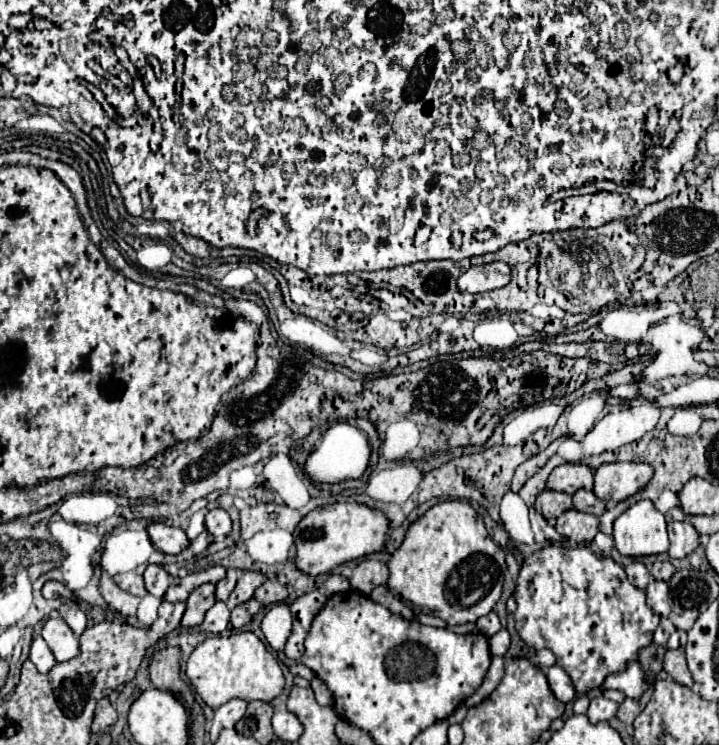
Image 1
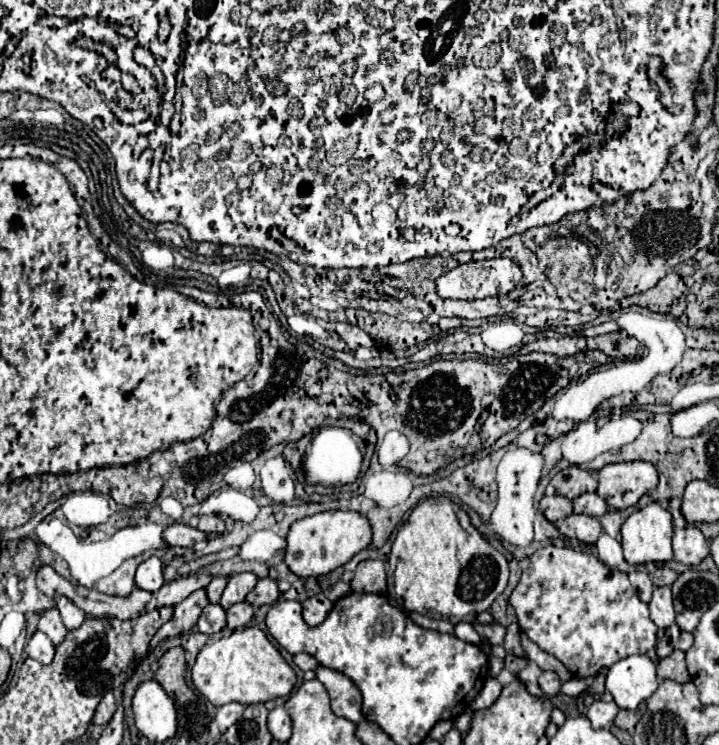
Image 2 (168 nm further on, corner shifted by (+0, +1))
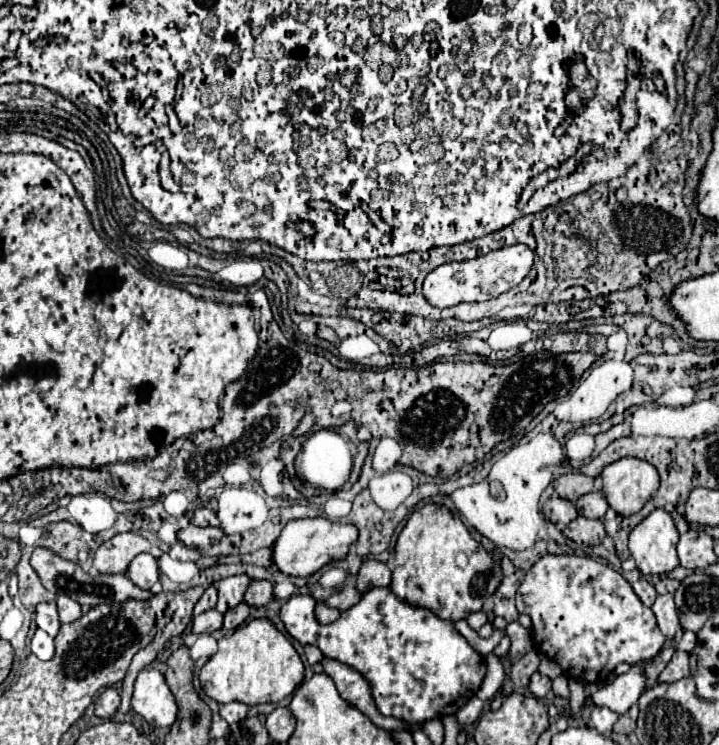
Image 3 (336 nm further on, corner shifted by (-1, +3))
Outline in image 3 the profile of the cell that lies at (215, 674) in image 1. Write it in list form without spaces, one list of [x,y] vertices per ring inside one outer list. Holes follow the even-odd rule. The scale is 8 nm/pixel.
[[[253,619],[235,629],[233,635],[219,639],[219,651],[203,665],[199,673],[201,687],[207,697],[217,703],[279,703],[295,691],[303,681],[305,667],[293,643],[269,621]]]

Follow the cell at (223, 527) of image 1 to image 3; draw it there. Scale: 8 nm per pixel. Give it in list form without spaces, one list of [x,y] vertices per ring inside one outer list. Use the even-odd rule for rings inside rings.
[[[207,507],[197,509],[195,515],[193,515],[193,519],[191,519],[191,523],[197,525],[197,527],[207,527],[207,525],[219,527],[219,519],[217,519],[215,511],[211,511],[211,509],[207,509]]]

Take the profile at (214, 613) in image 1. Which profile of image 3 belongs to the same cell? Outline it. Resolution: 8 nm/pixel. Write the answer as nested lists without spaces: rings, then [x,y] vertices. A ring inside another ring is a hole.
[[[215,609],[193,617],[193,633],[213,633],[221,629],[221,625],[223,625],[223,615]]]

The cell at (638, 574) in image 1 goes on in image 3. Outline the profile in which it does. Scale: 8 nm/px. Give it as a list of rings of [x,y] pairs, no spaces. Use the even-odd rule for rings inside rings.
[[[639,579],[639,581],[635,581],[635,583],[633,583],[633,589],[635,589],[637,597],[641,599],[641,603],[643,603],[645,607],[651,607],[651,605],[655,603],[657,591],[655,591],[655,587],[653,587],[651,583],[647,583],[645,579]]]

